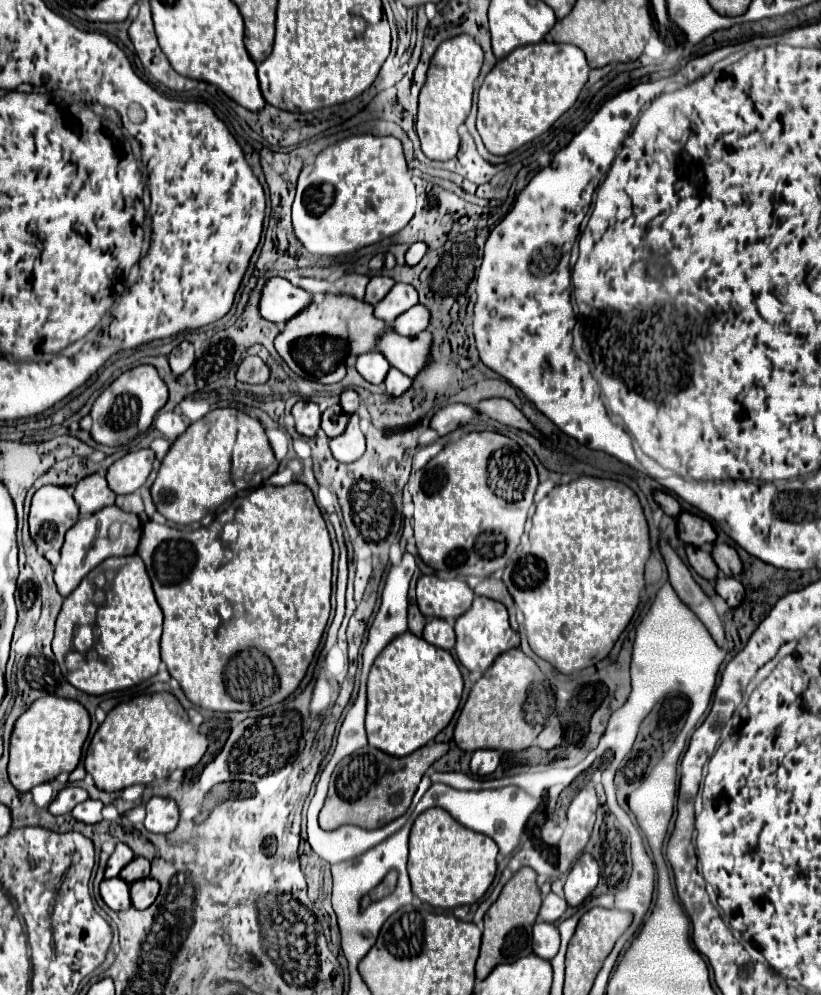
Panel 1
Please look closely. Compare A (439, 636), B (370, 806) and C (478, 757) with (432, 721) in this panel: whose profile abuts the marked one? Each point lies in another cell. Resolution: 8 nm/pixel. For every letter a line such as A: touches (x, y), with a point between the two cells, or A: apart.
A: touches (434, 645)
B: touches (398, 756)
C: apart

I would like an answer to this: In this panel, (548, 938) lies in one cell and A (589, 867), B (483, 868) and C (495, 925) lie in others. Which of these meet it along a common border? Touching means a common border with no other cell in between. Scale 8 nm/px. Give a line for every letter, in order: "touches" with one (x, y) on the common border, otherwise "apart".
A: apart
B: apart
C: touches (532, 936)

